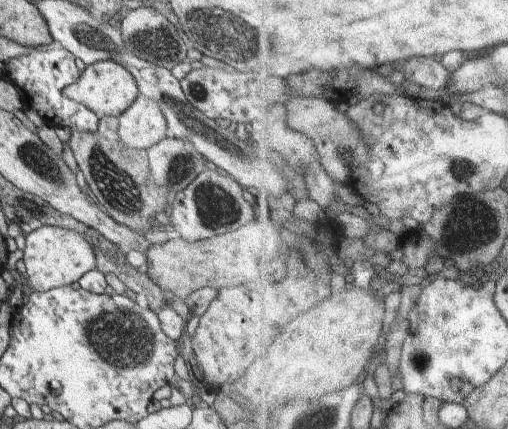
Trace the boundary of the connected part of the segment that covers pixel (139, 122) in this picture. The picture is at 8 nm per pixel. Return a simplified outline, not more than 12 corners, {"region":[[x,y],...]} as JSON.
{"region":[[146,97],[119,115],[121,141],[148,150],[168,137],[158,105]]}

